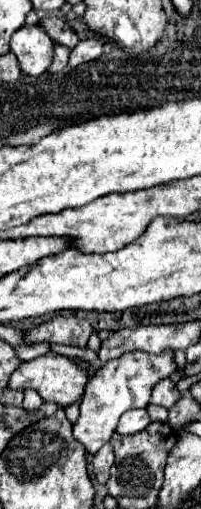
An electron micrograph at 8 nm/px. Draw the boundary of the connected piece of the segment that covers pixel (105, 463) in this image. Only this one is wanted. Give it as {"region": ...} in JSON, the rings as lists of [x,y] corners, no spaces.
{"region":[[[107,443],[107,445],[103,445],[103,447],[95,453],[95,457],[93,457],[93,473],[95,473],[95,477],[97,477],[97,481],[99,481],[101,485],[107,483],[111,465],[113,465],[113,447]]]}

